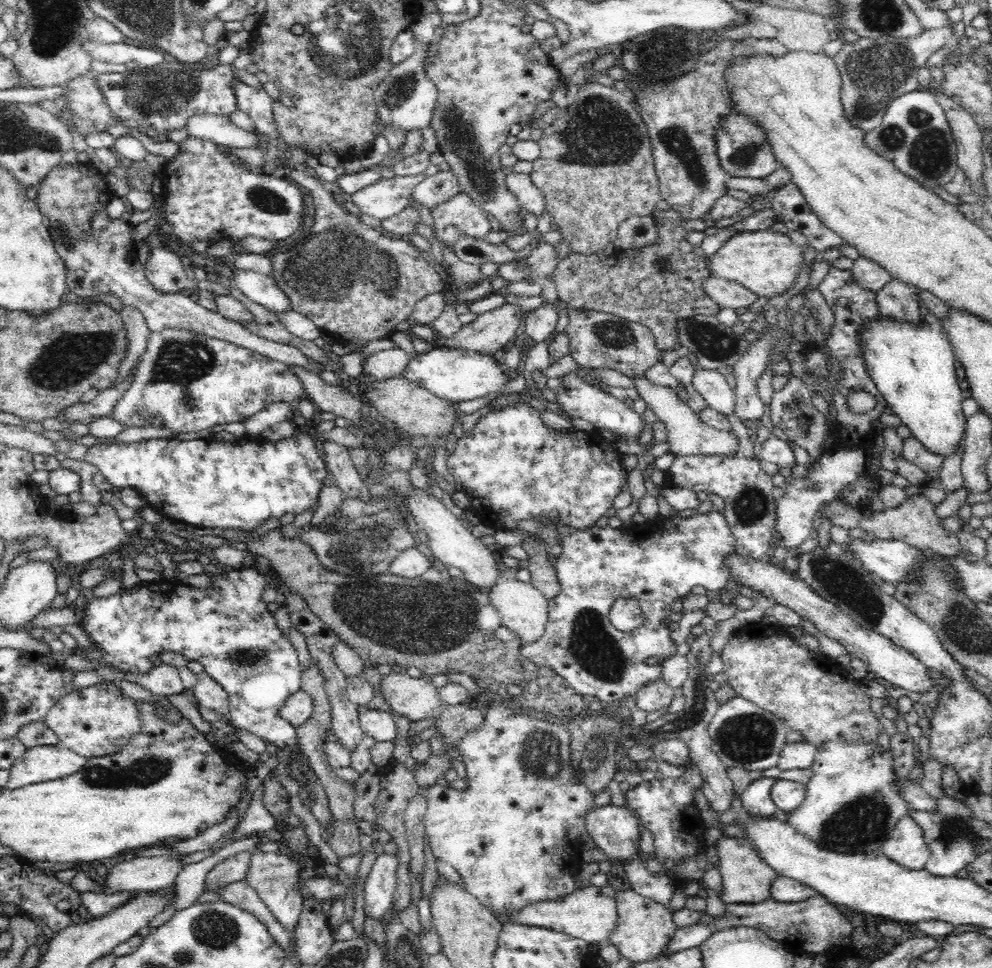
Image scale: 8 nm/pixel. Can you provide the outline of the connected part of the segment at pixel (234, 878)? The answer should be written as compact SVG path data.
M242 852L228 856L206 873L203 890L212 892L224 884L245 880L252 852Z

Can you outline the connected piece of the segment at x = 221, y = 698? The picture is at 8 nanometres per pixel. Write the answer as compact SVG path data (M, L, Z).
M202 672L197 675L197 683L193 687L194 696L198 703L204 708L214 710L217 714L228 716L229 714L229 697L224 691L223 686L210 678L208 674Z

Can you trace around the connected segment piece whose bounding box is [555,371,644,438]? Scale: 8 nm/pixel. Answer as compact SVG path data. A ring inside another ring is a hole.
M576 371L562 376L562 379L564 379L564 382L562 382L564 386L560 386L555 392L557 396L556 406L558 406L558 410L562 410L563 417L583 418L591 422L596 430L606 429L623 436L632 436L632 438L639 438L642 434L644 421L632 406L628 406L624 401L619 400L610 393L582 381Z

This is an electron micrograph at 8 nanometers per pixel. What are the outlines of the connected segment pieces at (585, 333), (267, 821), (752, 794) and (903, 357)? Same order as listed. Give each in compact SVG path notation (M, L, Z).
M569 309L568 318L569 322L564 331L568 336L570 354L580 367L616 370L632 379L634 376L647 375L648 370L658 362L655 338L652 331L643 324L630 322L613 314L588 309L583 311Z
M263 774L260 778L260 783L257 785L256 790L260 790L260 794L256 794L256 798L252 798L249 807L243 817L243 820L238 824L235 832L230 836L230 843L236 840L242 840L242 838L248 837L253 832L265 832L275 827L276 821L274 817L269 813L267 808L263 804L263 792L265 780Z
M760 777L745 787L741 794L742 808L748 812L748 816L757 820L770 820L777 811L776 803L772 800L770 792L776 779Z
M880 314L876 322L866 324L866 328L862 330L862 351L865 353L867 373L871 375L872 382L875 382L879 393L891 408L893 419L905 424L912 436L920 441L928 452L944 458L954 454L967 425L967 418L962 413L964 396L956 377L952 346L935 319L924 318L919 326L912 326L907 322L893 322L893 318L885 320Z

